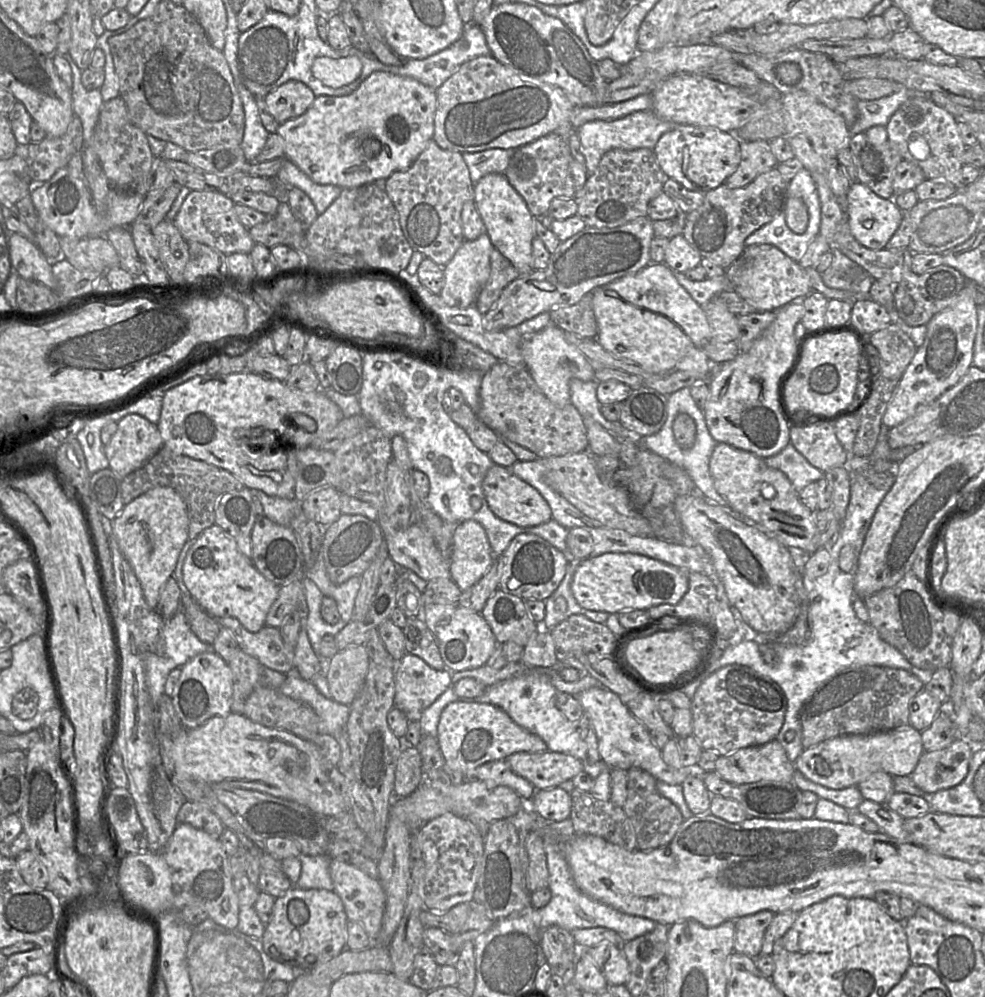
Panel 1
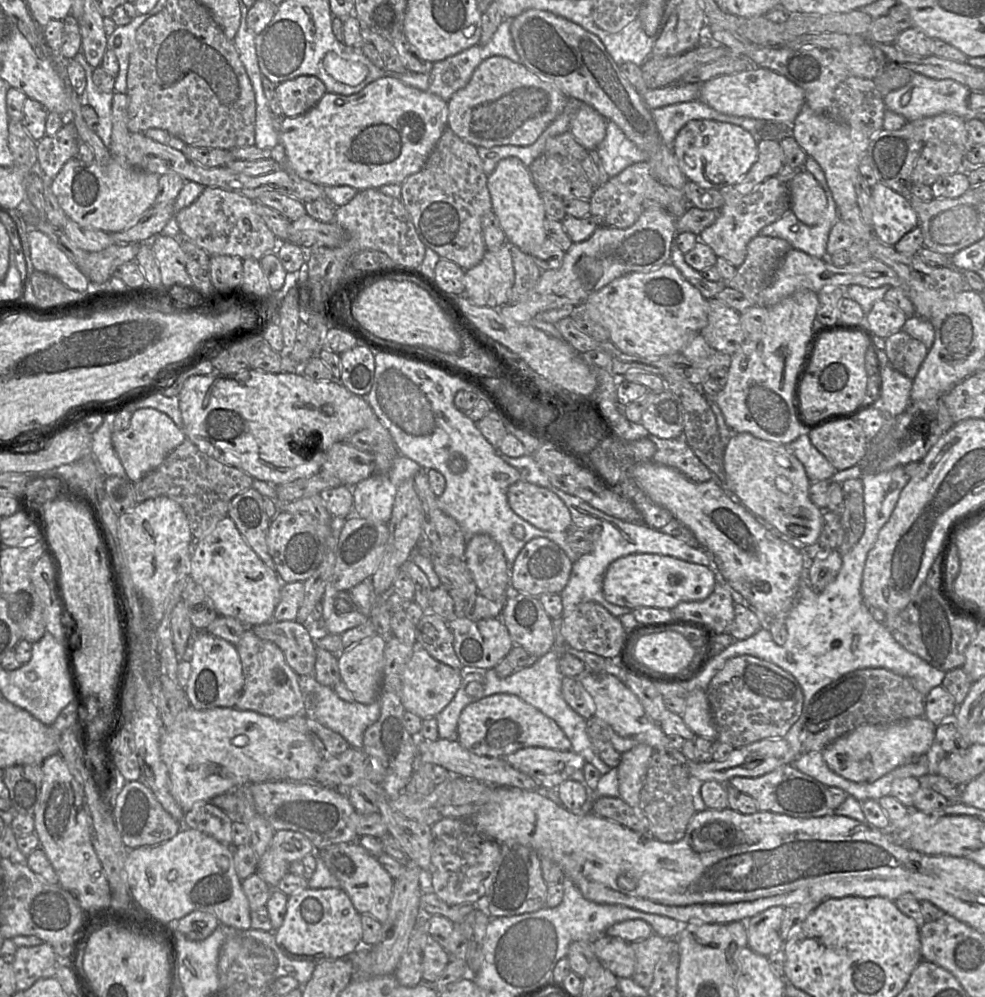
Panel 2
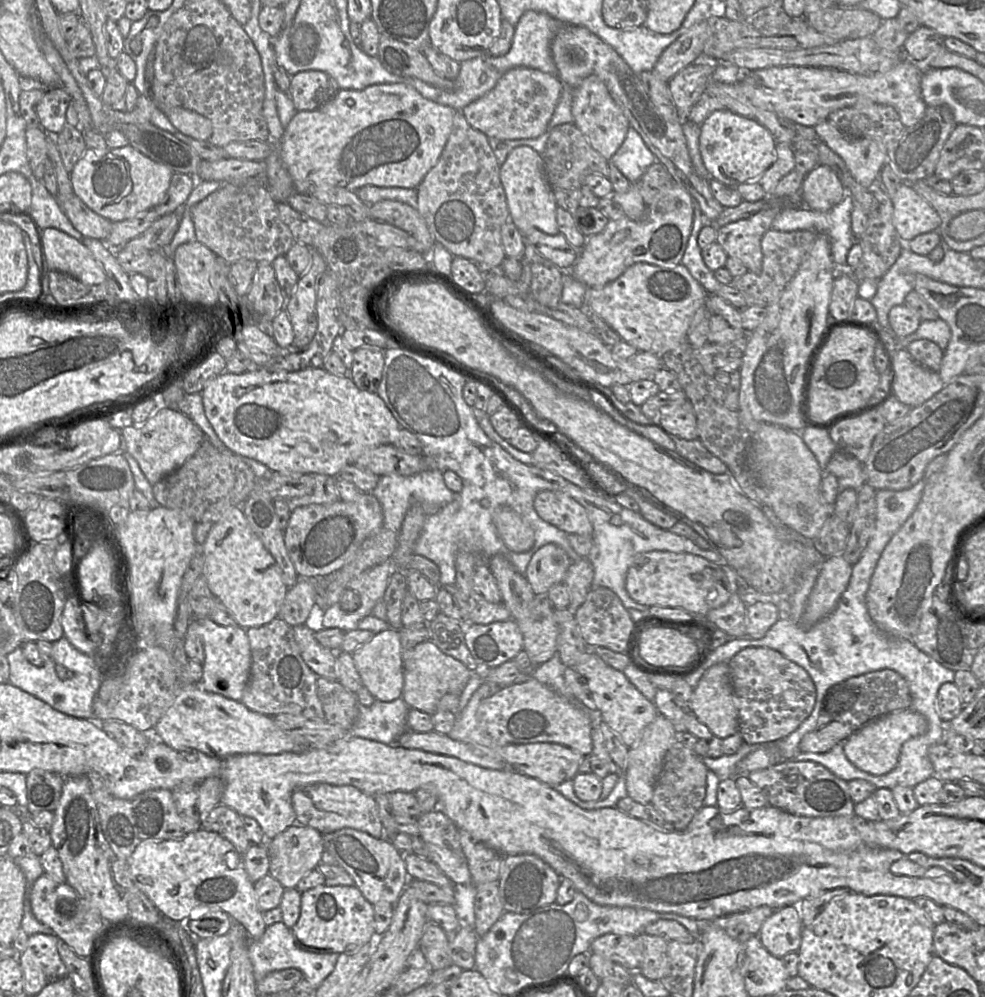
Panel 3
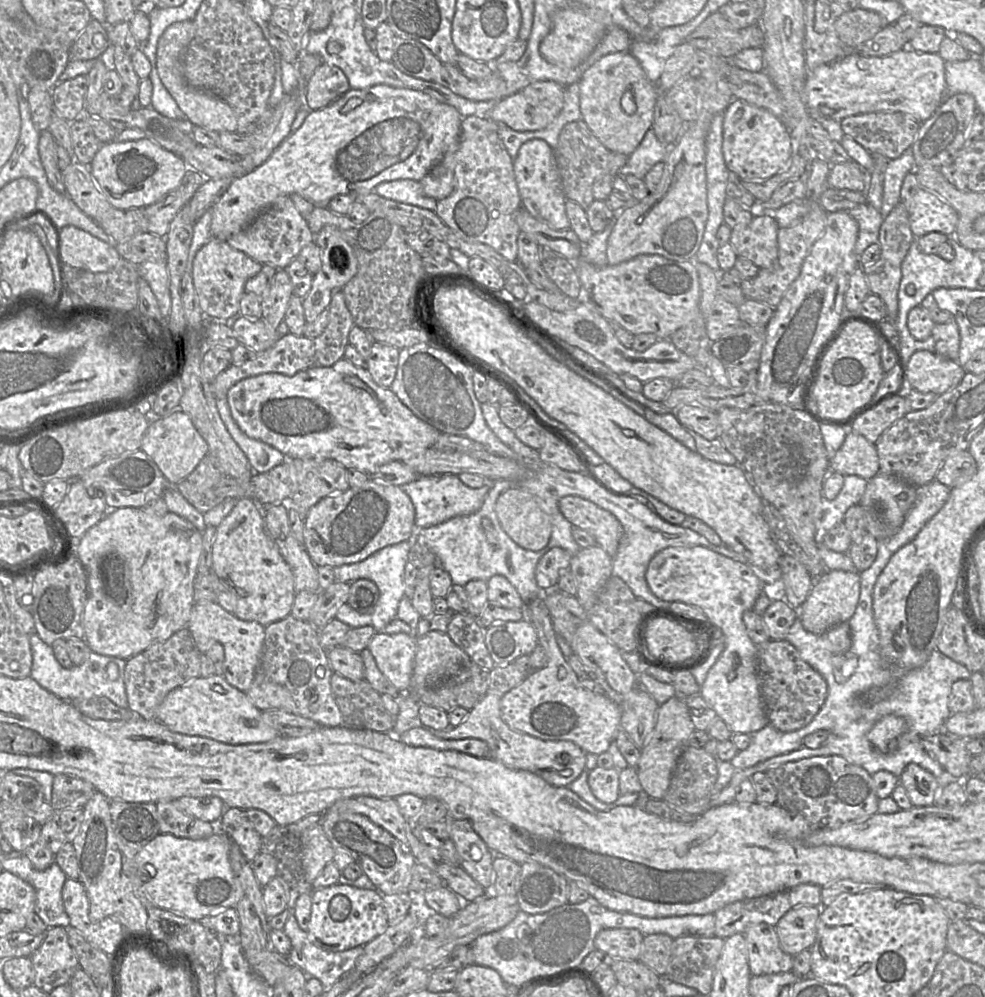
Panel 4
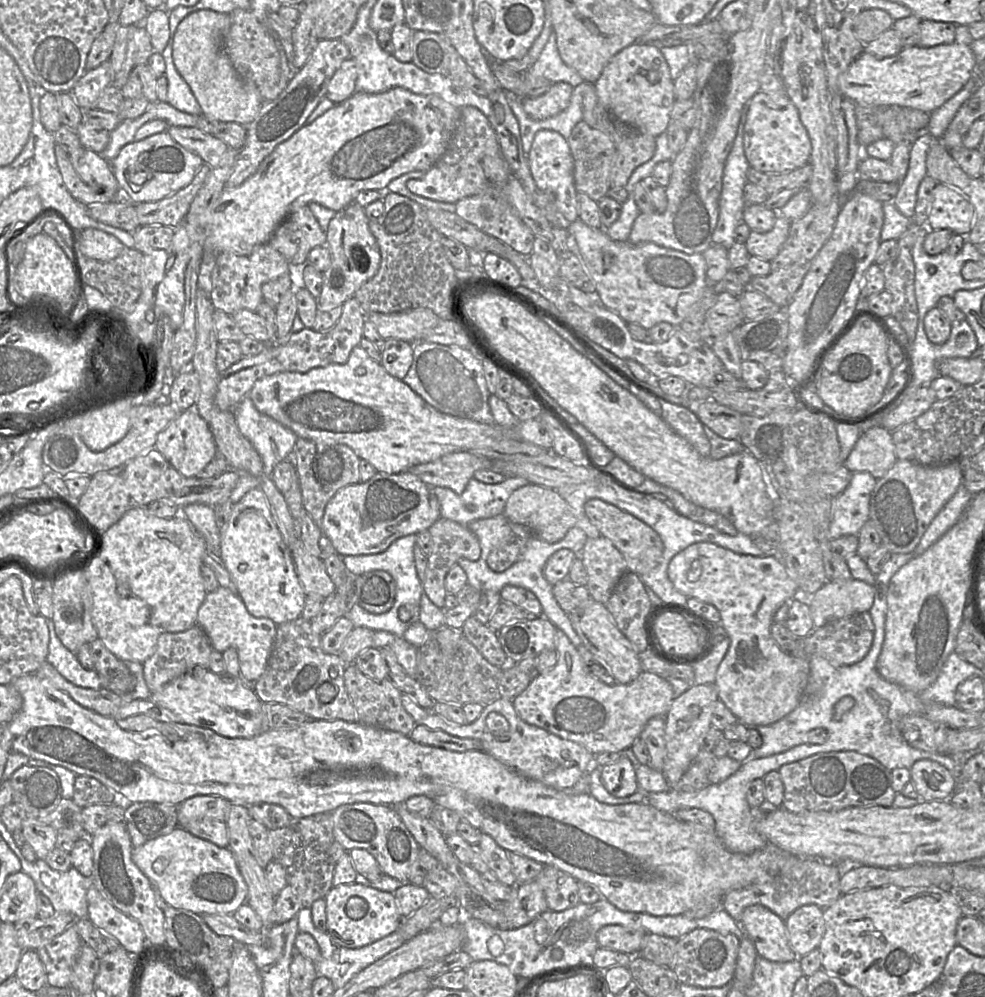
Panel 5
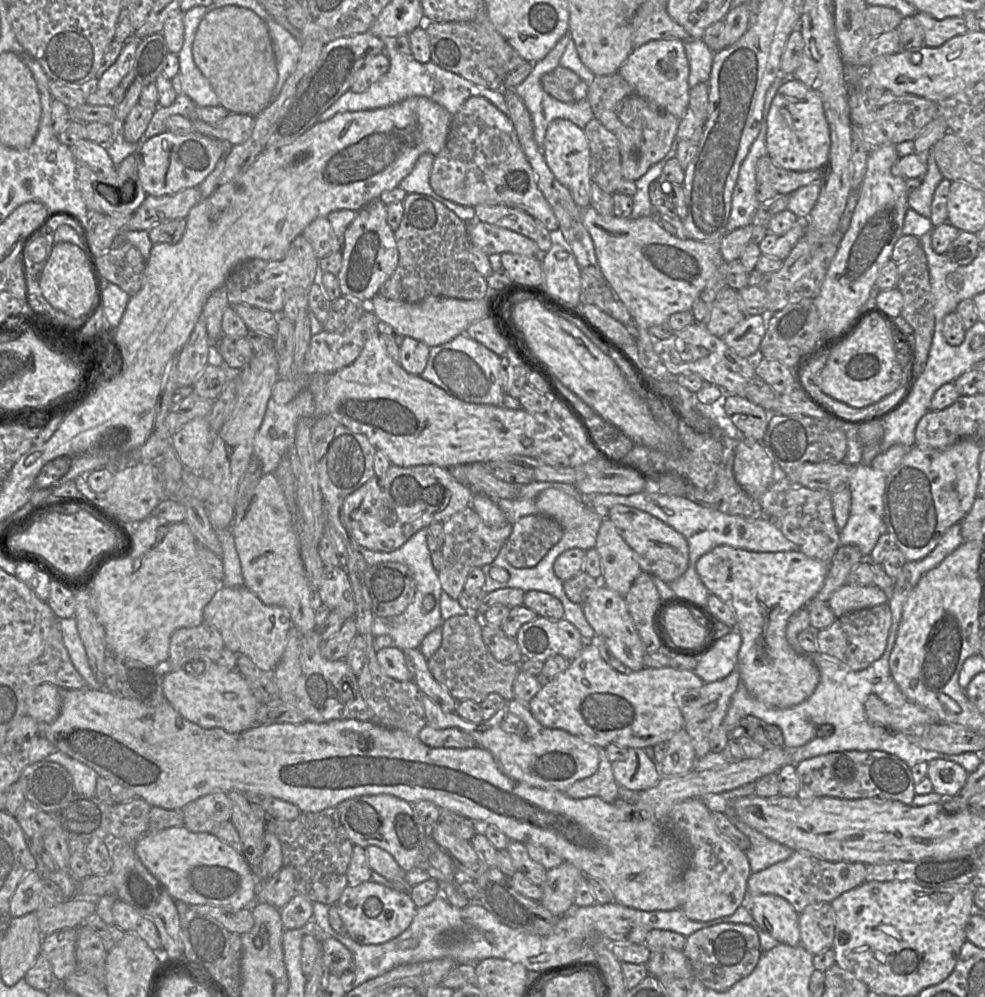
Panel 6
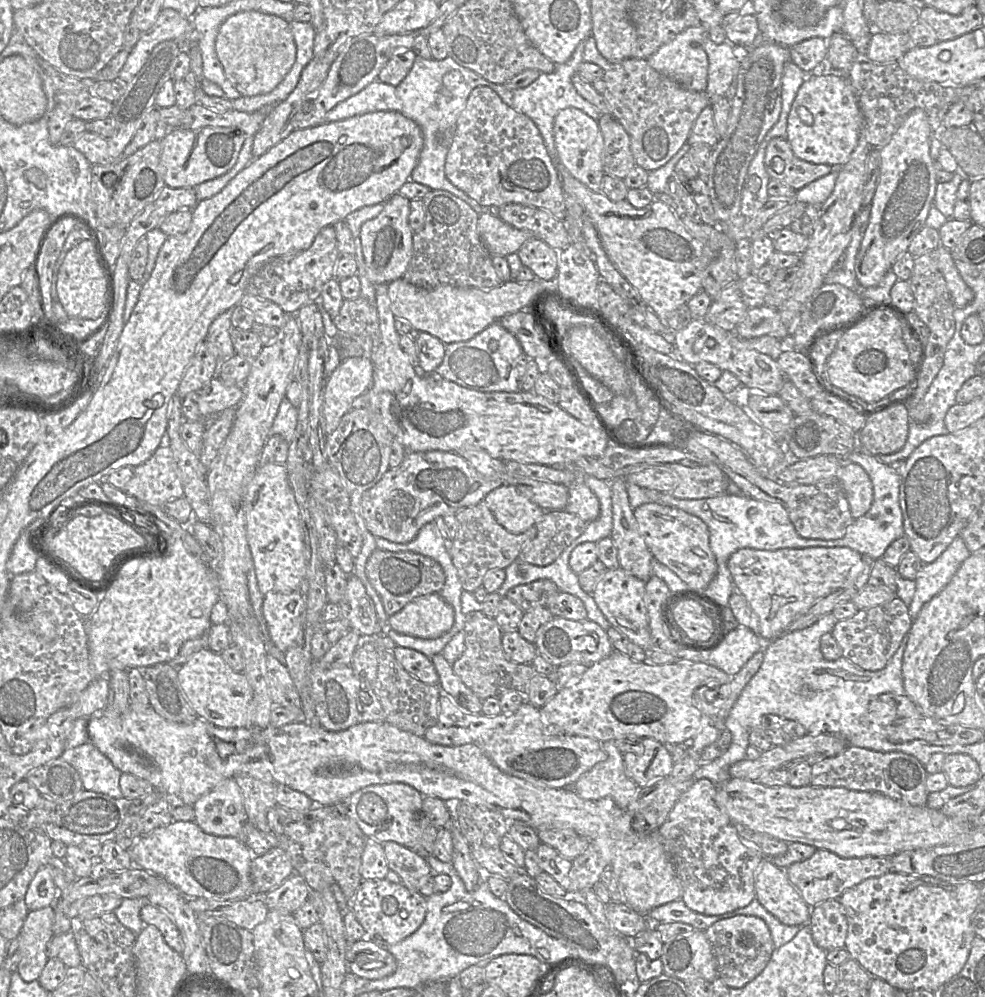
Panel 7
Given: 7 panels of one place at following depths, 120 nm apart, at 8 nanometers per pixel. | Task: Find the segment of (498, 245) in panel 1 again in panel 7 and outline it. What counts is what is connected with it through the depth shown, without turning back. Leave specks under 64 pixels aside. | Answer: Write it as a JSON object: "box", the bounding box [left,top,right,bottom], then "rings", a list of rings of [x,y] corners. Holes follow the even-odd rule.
{"box":[553,108,605,191],"rings":[[[577,108],[563,109],[554,119],[553,137],[558,157],[571,175],[589,189],[600,191],[605,172],[603,169],[604,141],[598,120]]]}

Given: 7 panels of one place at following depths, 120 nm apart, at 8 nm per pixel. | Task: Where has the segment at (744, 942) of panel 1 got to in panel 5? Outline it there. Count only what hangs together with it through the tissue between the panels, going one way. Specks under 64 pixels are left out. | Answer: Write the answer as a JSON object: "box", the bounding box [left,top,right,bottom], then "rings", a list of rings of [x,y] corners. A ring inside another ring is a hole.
{"box":[786,904,825,957],"rings":[[[815,904],[798,907],[786,919],[789,944],[797,957],[817,949],[825,932],[823,908]]]}

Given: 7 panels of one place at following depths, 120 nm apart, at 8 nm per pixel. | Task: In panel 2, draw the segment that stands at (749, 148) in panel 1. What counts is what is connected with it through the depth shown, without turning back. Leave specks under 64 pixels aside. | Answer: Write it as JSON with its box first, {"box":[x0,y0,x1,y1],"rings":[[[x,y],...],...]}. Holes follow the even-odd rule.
{"box":[734,138,786,195],"rings":[[[764,138],[758,141],[758,158],[748,172],[734,185],[740,195],[749,194],[757,185],[777,175],[786,164],[778,139]]]}

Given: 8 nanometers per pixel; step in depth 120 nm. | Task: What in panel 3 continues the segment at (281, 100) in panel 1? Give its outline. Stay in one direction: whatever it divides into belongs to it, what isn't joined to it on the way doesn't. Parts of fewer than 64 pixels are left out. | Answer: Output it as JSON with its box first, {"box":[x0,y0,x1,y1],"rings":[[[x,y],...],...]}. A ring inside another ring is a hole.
{"box":[288,70,338,112],"rings":[[[308,70],[292,75],[288,95],[300,112],[319,108],[337,91],[338,84],[331,76],[322,71]]]}

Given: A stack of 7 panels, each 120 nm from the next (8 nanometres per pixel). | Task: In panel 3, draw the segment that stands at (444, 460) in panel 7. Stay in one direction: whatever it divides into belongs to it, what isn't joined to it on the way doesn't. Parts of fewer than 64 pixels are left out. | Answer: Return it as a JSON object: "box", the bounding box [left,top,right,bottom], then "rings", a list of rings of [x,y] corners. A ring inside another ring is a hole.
{"box":[284,492,383,579],"rings":[[[361,492],[352,501],[313,504],[292,511],[284,532],[288,555],[300,579],[328,576],[350,562],[363,541],[383,528],[382,507],[371,492]]]}

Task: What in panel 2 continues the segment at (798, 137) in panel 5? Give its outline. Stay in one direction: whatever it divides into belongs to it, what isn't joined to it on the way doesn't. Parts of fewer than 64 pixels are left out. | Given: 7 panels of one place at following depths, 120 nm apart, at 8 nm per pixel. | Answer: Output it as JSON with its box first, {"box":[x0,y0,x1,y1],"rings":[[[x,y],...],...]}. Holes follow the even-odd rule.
{"box":[671,119,759,189],"rings":[[[711,119],[689,121],[677,133],[671,148],[684,176],[698,186],[721,189],[736,184],[758,158],[759,139],[741,126]]]}

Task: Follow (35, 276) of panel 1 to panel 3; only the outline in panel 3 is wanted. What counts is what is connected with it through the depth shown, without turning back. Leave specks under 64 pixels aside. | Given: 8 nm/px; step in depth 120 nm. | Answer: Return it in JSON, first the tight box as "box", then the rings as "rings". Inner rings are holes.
{"box":[40,228,106,285],"rings":[[[47,228],[41,230],[40,241],[50,270],[66,273],[87,285],[106,280],[91,251],[79,240],[58,229]]]}

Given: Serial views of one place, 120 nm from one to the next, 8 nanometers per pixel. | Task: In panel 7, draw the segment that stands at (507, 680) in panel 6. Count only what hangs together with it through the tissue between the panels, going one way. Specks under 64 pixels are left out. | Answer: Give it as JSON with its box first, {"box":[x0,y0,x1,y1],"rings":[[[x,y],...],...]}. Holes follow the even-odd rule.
{"box":[452,611,536,700],"rings":[[[481,611],[470,612],[465,616],[462,629],[465,638],[463,654],[452,663],[453,672],[481,700],[516,691],[527,692],[531,678],[536,673],[531,663],[519,664],[506,657],[502,648],[503,631],[494,618]]]}

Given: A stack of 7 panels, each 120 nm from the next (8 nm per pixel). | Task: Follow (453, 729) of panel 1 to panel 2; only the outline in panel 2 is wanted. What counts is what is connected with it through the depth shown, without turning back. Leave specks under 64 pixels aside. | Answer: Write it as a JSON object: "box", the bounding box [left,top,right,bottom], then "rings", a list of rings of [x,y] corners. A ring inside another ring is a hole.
{"box":[456,693,571,757],"rings":[[[498,693],[468,704],[458,720],[456,740],[468,751],[505,757],[526,747],[570,751],[571,743],[557,723],[513,694]]]}

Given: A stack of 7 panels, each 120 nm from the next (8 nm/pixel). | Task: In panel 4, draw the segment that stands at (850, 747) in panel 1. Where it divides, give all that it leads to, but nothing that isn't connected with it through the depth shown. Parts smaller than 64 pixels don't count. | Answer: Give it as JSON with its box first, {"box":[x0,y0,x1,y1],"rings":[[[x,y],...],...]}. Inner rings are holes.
{"box":[867,715,908,753],"rings":[[[886,715],[880,718],[867,734],[872,746],[887,753],[893,749],[894,741],[908,729],[907,721],[897,715]]]}

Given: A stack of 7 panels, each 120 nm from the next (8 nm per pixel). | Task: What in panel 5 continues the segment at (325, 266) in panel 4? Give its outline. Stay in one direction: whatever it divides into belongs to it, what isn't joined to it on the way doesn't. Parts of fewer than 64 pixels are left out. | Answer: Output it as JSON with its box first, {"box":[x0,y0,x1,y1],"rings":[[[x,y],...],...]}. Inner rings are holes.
{"box":[317,203,381,311],"rings":[[[351,203],[337,211],[326,230],[326,246],[331,253],[331,265],[323,272],[322,290],[317,299],[319,311],[329,311],[353,297],[355,292],[377,273],[381,254],[376,238],[369,229],[365,207]]]}

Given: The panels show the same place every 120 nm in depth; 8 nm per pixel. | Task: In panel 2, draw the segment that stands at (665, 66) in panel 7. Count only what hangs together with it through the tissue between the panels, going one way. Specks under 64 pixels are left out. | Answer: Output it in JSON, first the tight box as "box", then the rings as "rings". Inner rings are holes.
{"box":[568,103,607,151],"rings":[[[583,103],[574,113],[568,131],[588,151],[595,151],[606,135],[607,122],[592,106]]]}

